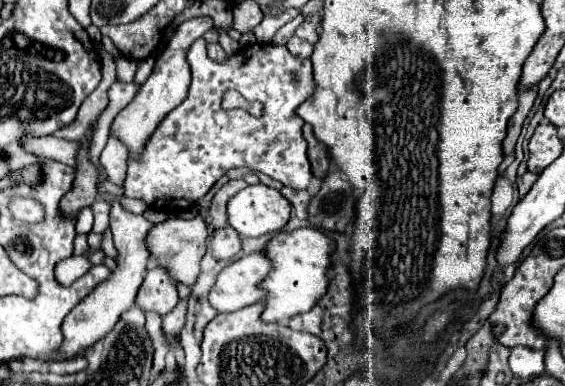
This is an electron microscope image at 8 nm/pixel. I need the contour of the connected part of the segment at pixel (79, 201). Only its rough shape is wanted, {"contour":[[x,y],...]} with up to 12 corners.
{"contour":[[88,138],[78,158],[74,188],[64,214],[78,214],[96,198],[100,174],[88,160]]}

